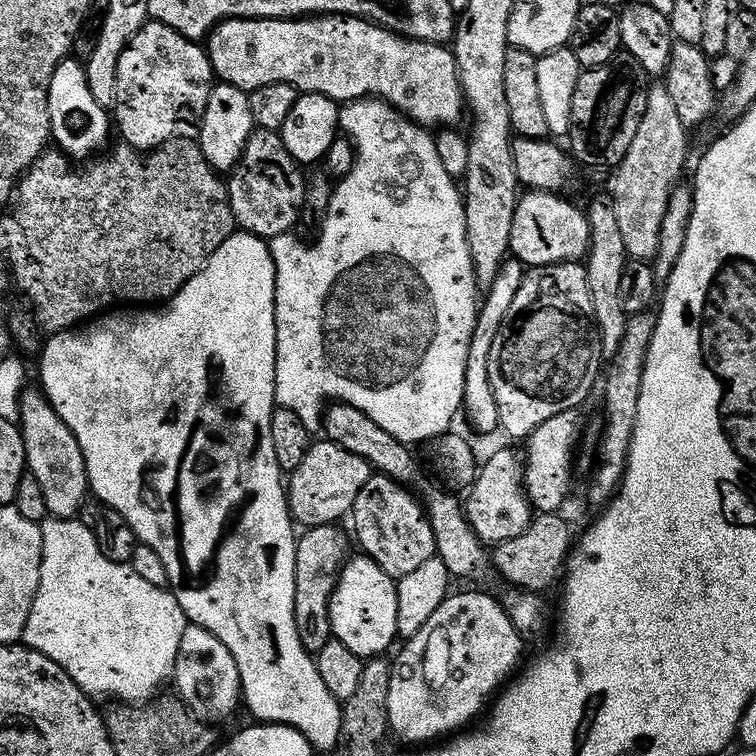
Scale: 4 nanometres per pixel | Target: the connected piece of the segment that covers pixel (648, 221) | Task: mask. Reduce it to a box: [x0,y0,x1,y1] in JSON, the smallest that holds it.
[607,98,684,261]

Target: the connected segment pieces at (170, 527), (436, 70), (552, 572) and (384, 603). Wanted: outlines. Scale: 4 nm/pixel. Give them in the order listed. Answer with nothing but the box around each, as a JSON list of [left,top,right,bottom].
[[38,230,341,752],[206,14,466,129],[490,512,574,593],[328,555,397,658]]

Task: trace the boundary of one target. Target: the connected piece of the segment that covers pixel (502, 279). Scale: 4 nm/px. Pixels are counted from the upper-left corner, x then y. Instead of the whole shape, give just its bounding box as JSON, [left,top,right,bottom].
[463,258,525,432]

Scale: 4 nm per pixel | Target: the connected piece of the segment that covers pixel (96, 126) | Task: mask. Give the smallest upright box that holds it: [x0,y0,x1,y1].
[47,56,110,158]

